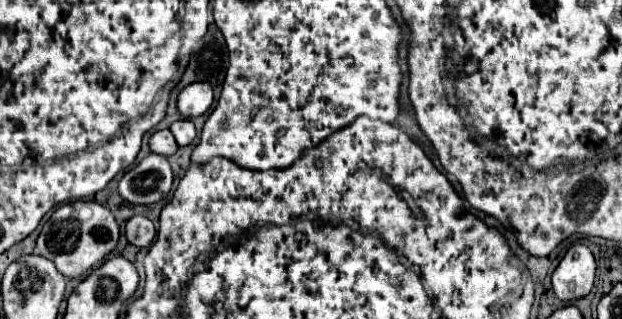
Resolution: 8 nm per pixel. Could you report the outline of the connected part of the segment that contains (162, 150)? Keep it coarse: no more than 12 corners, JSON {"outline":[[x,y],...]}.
{"outline":[[170,130],[150,136],[150,150],[170,156],[178,144]]}

